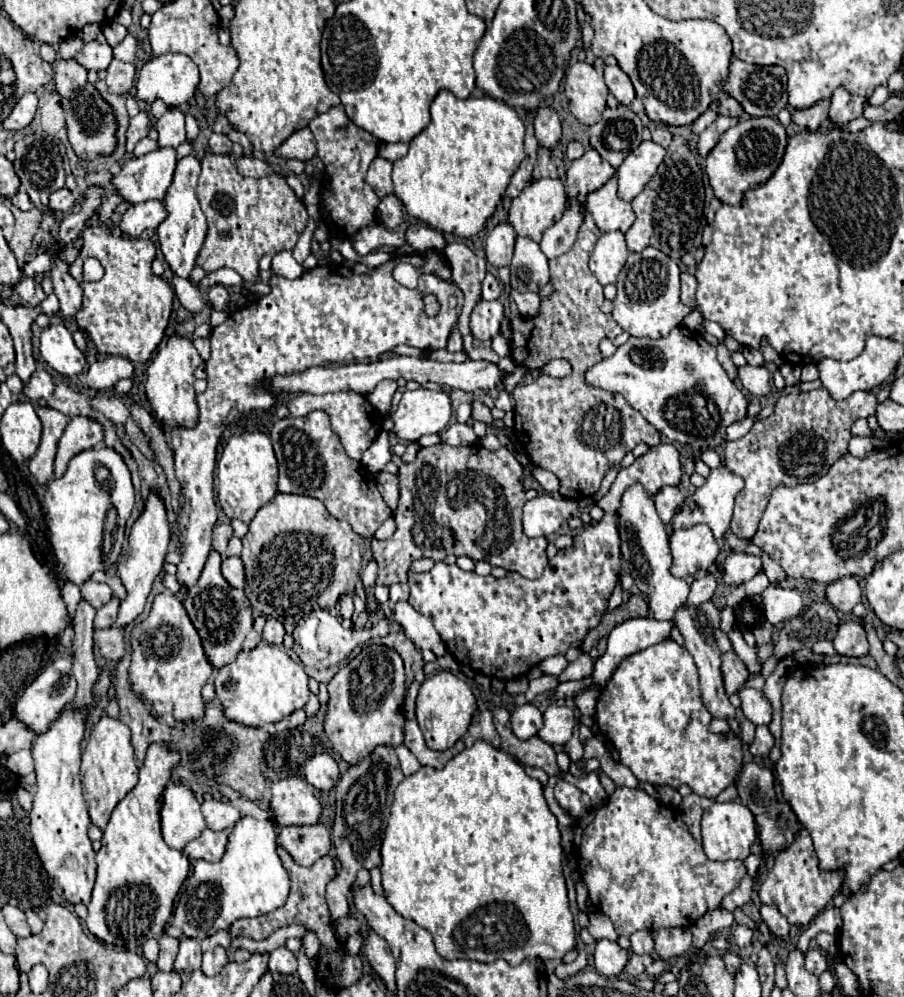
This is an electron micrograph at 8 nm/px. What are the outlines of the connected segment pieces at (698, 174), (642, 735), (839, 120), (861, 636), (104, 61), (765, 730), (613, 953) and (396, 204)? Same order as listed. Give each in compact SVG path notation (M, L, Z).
M674 136L660 170L646 184L646 188L632 200L636 220L624 234L628 250L642 252L644 248L654 246L666 256L680 260L686 252L696 248L694 240L700 228L702 208L704 208L704 182L702 182L702 170L696 162L696 154L688 148L688 142L682 136Z
M670 638L662 644L646 648L644 652L624 658L602 688L596 706L596 722L600 732L612 740L620 754L620 762L628 766L638 780L654 786L668 784L674 788L688 784L698 796L716 798L726 786L734 784L738 766L742 766L742 742L732 732L728 732L728 738L722 738L722 734L712 734L708 730L710 720L712 716L700 698L696 664L684 646L678 646Z
M838 88L838 90L832 94L830 100L832 100L830 120L834 122L836 128L846 126L846 124L852 122L854 118L860 118L864 106L868 104L866 98L856 96L856 94L850 94L850 92L844 90L844 88Z
M844 620L838 626L838 634L834 638L834 648L840 656L866 656L868 640L866 630L856 620Z
M96 40L84 44L84 48L76 54L76 60L86 68L86 70L106 70L108 64L112 62L112 48L108 44L100 44Z
M758 726L756 728L756 740L750 746L750 754L752 756L768 756L774 744L776 744L776 738L772 736L770 728L768 726Z
M598 940L596 950L594 950L594 960L596 960L596 970L604 976L620 976L630 954L628 950L620 948L616 942L610 940Z
M388 194L380 200L380 206L378 206L378 222L380 224L384 224L386 228L396 228L402 222L402 216L404 216L402 202L394 194Z

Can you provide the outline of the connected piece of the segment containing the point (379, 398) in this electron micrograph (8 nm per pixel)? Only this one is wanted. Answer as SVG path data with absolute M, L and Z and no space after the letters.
M380 380L380 384L376 384L374 392L370 394L370 404L380 414L386 414L392 406L392 396L394 396L396 388L398 388L398 384L394 380Z

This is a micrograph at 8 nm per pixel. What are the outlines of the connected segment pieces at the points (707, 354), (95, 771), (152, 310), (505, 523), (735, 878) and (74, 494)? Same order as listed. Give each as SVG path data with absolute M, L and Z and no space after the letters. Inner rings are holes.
M676 326L666 338L630 338L622 344L614 356L600 360L584 374L588 386L596 386L614 394L620 394L634 410L638 410L662 436L668 440L690 446L694 456L700 456L708 448L718 448L724 442L724 432L730 424L744 420L748 400L728 378L720 362L716 360L716 348L710 346L700 332Z
M102 716L92 732L90 740L84 748L82 754L82 766L80 766L80 776L82 776L82 786L84 786L84 800L88 804L90 820L94 826L100 830L106 828L112 810L116 804L136 786L138 782L138 764L134 756L134 748L130 744L130 728L122 724L120 720Z
M88 226L82 232L84 246L80 256L70 266L70 274L82 284L84 300L76 312L78 326L90 336L100 354L124 356L130 362L146 362L160 344L172 312L174 290L164 280L152 274L156 246L142 238L116 238L102 226ZM86 258L98 258L104 266L104 276L98 282L82 282L82 264Z
M444 442L420 448L418 456L410 464L400 466L400 502L394 510L396 532L388 540L372 538L372 554L380 566L376 584L406 582L408 570L414 560L432 558L440 562L444 556L468 556L474 562L486 560L492 566L502 566L504 570L514 570L524 578L538 578L548 566L546 558L546 538L528 538L522 532L522 506L536 496L536 490L524 490L520 478L524 474L522 464L516 460L514 452L506 446L500 450L486 450L484 446L448 446Z
M616 788L602 808L594 808L580 818L574 832L574 846L582 862L588 860L588 870L584 870L582 880L590 890L592 906L610 916L620 936L630 936L636 930L652 930L656 924L658 930L692 926L706 912L720 908L722 898L746 876L746 868L740 860L708 860L702 844L698 844L688 832L688 826L684 826L680 812L674 814L672 808L646 794L642 788Z
M108 446L100 450L84 450L70 460L62 478L48 482L43 506L56 558L64 566L66 578L74 584L82 584L92 576L92 572L108 570L120 556L124 526L134 508L130 470L122 456ZM96 464L108 468L108 480L96 480Z

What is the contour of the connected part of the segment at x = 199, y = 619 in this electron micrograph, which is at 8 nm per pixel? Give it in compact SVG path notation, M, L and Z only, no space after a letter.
M212 550L206 560L206 566L200 574L200 580L196 582L196 586L192 586L188 590L186 600L184 600L184 608L186 608L194 628L200 634L204 652L206 652L208 662L212 664L214 672L220 670L222 666L230 664L232 660L236 660L236 654L242 650L246 634L252 630L250 600L246 598L244 590L236 590L224 580L224 576L220 572L220 560L222 560L220 554L216 550Z

